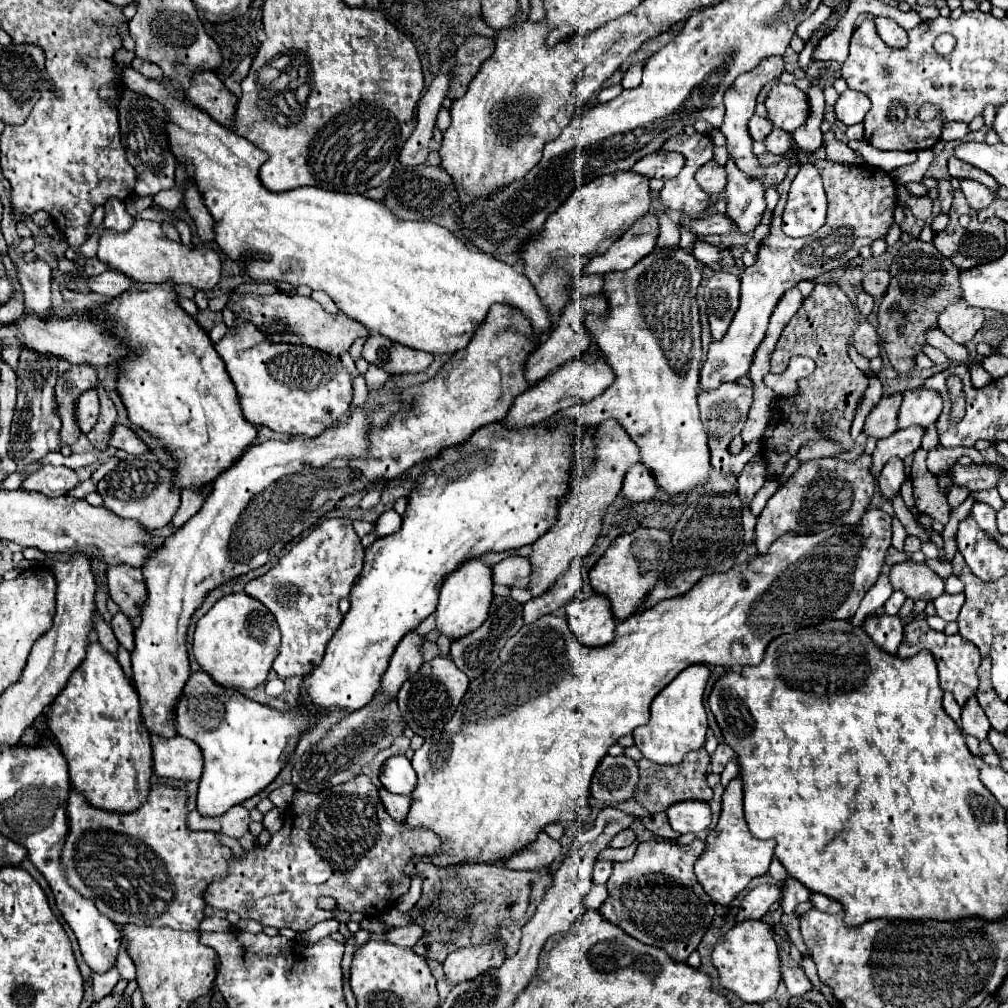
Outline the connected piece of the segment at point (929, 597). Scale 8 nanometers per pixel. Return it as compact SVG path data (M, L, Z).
M898 563L890 569L890 583L894 589L902 591L908 599L934 601L944 593L944 579L938 577L924 563Z

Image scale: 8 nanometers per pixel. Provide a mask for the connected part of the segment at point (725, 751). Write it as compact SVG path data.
M720 743L718 749L712 753L712 759L710 759L710 765L712 765L712 767L710 767L710 769L712 769L714 773L722 773L724 765L726 765L730 759L734 759L734 751L732 751L732 747Z

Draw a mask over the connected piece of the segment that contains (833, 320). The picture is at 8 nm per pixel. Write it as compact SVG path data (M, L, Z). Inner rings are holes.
M816 283L810 297L784 327L776 349L770 359L772 373L784 373L790 357L804 355L816 363L810 377L798 381L798 393L792 397L776 397L772 401L772 419L762 435L762 455L766 465L766 477L776 479L782 475L786 463L808 441L830 439L844 451L850 451L854 441L850 437L850 425L856 415L860 397L868 387L868 377L850 361L848 345L852 331L858 325L858 315L852 301L838 285Z

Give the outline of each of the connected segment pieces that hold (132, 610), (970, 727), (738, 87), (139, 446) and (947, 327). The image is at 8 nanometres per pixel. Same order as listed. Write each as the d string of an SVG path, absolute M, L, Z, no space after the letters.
M116 565L108 567L106 577L112 601L120 607L120 611L124 611L124 615L128 615L130 623L138 627L142 605L146 601L146 583L142 571L130 565Z
M976 697L968 699L968 703L962 707L962 731L964 731L964 735L974 735L980 741L984 741L988 737L990 723Z
M768 57L768 59L762 59L752 71L740 75L732 87L728 87L728 91L724 93L724 105L726 105L726 115L724 115L724 123L720 127L720 131L726 135L726 141L728 141L728 153L730 157L734 157L736 165L740 167L740 171L744 171L748 177L758 177L762 173L762 165L760 161L756 159L756 155L752 153L752 139L748 135L748 121L750 117L754 115L754 107L756 107L756 97L760 93L760 89L780 77L780 73L784 71L784 59L782 57Z
M116 425L114 427L110 445L114 445L116 449L122 449L126 453L132 453L132 455L142 455L142 453L148 453L150 451L150 447L132 429L122 427L122 425Z
M956 301L948 305L940 315L938 315L938 327L944 331L952 341L966 345L972 341L976 331L984 323L984 311L966 305L964 301Z

